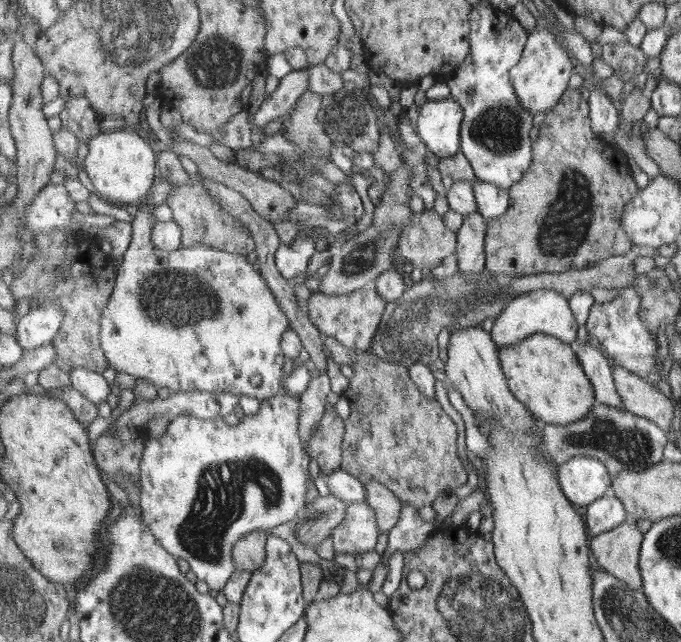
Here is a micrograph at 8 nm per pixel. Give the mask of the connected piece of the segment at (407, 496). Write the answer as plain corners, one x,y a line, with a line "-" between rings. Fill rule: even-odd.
379,357
379,372
373,380
361,380
357,370
349,380
344,396
351,403
351,414
346,421
343,442
343,462
340,469
362,480
381,482
397,493
403,504
412,504
418,509
431,506
443,491
455,490
469,480
469,472
459,459
459,434
451,415
443,410
436,399
427,397
410,376
408,365
395,364

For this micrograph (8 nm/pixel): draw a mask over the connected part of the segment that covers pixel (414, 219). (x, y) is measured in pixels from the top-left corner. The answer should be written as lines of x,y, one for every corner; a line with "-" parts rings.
424,208
420,213
411,215
411,223
405,225
398,247
401,256
409,260
413,267
419,268
422,272
427,269
434,271
444,258
456,254
458,234
446,226
443,217
433,210

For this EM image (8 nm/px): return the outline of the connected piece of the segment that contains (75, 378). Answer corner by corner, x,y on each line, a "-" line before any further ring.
78,366
78,369
71,371
70,377
73,387
97,406
105,402
109,394
116,392
112,382
105,380
101,373
87,367

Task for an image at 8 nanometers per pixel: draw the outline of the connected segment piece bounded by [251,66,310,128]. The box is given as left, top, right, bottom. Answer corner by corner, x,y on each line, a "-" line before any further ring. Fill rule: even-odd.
309,66
305,69
291,71
279,81
277,89
263,101
259,110
252,117
251,124
263,128
273,118
277,118
277,116
283,118
308,90
309,83

